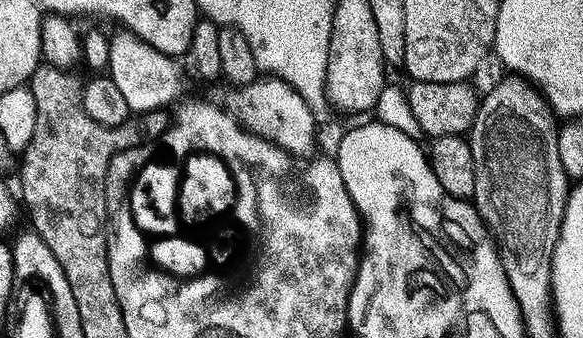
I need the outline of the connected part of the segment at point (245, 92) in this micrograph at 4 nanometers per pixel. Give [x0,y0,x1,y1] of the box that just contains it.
[223,77,319,157]

